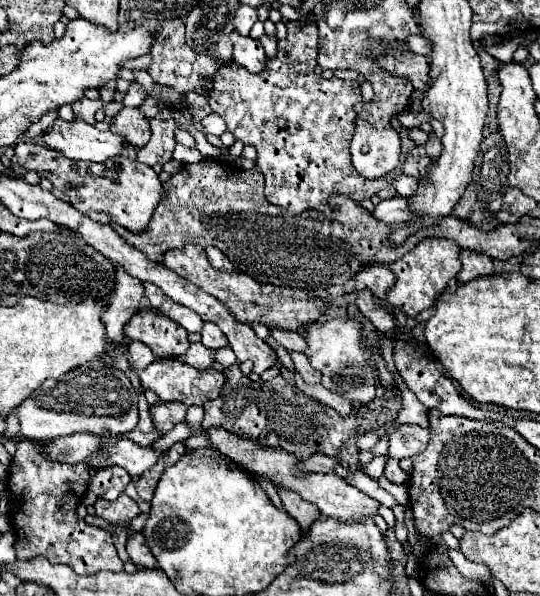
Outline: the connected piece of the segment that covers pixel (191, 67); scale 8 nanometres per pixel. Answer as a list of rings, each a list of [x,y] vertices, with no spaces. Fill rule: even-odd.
[[[166,20],[160,26],[160,32],[156,32],[156,40],[152,42],[150,54],[152,54],[152,62],[146,68],[146,72],[152,76],[152,80],[156,84],[170,86],[178,94],[186,94],[186,92],[192,92],[192,90],[198,92],[198,94],[204,94],[208,90],[204,80],[212,78],[212,74],[220,66],[224,66],[224,64],[220,64],[220,60],[212,60],[210,56],[196,54],[192,48],[186,46],[186,40],[184,40],[184,22],[182,20]]]

